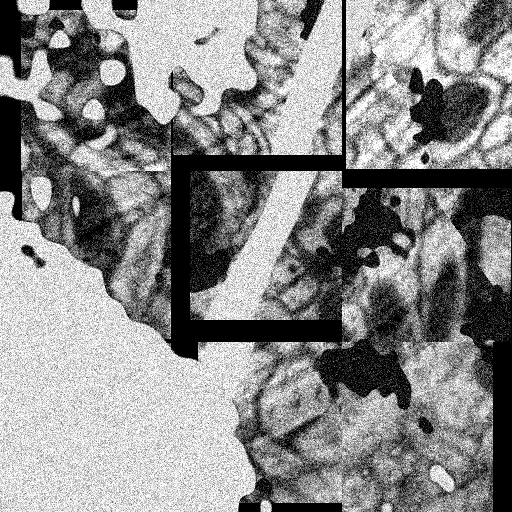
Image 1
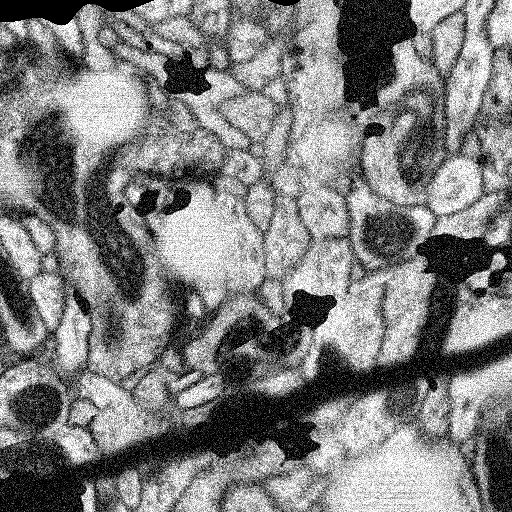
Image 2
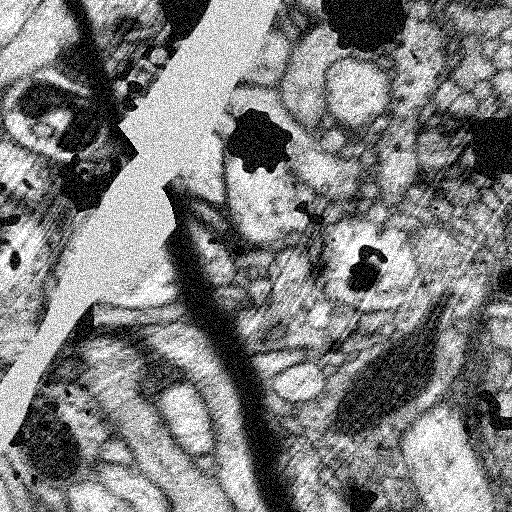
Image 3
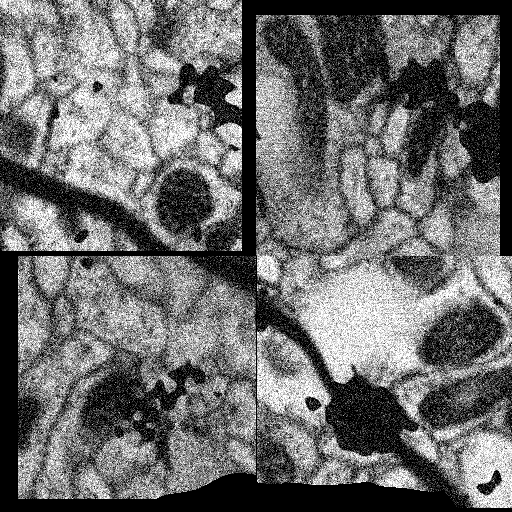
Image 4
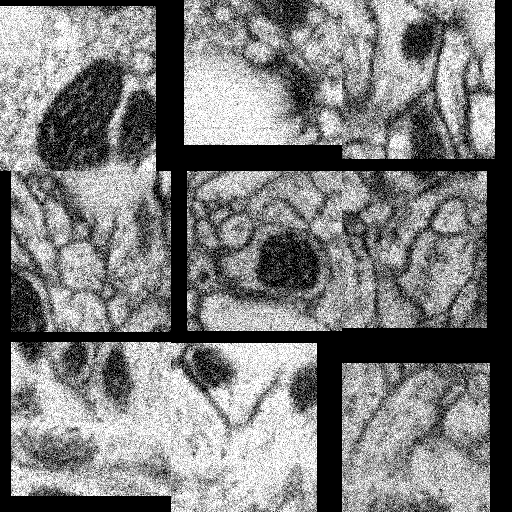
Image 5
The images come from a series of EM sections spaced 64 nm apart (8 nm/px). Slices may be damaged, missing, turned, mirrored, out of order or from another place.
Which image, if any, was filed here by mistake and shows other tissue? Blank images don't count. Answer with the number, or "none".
3

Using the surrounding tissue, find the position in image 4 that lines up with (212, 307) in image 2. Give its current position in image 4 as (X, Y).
(221, 164)

